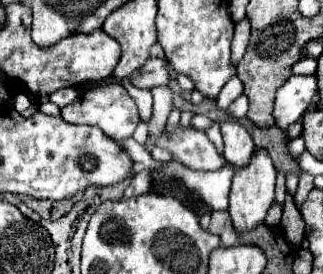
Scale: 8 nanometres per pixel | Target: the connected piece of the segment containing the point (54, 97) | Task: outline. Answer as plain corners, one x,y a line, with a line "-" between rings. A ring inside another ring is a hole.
66,87
59,89
49,96
49,100
59,108
71,104
80,95
76,87

